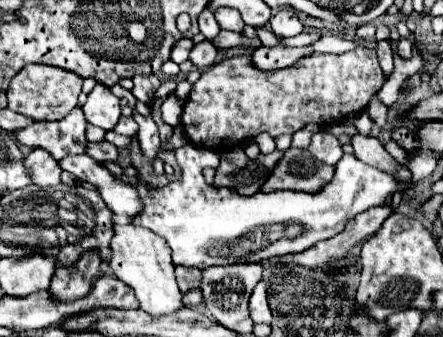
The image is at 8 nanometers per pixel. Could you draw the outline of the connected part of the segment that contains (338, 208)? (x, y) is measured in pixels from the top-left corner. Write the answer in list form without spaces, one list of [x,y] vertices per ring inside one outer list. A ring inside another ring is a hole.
[[[184,145],[174,153],[182,169],[180,179],[154,191],[138,185],[136,189],[144,201],[144,213],[140,213],[134,221],[164,237],[172,249],[174,265],[182,267],[206,269],[212,265],[230,263],[260,263],[270,257],[300,253],[322,239],[338,235],[358,213],[384,205],[396,191],[406,191],[406,187],[398,185],[388,173],[360,163],[356,155],[344,155],[336,165],[334,179],[314,195],[274,191],[242,197],[226,187],[206,185],[202,170],[206,166],[217,167],[220,164],[221,154],[216,150]],[[276,227],[280,227],[278,231],[298,233],[274,233]]]

